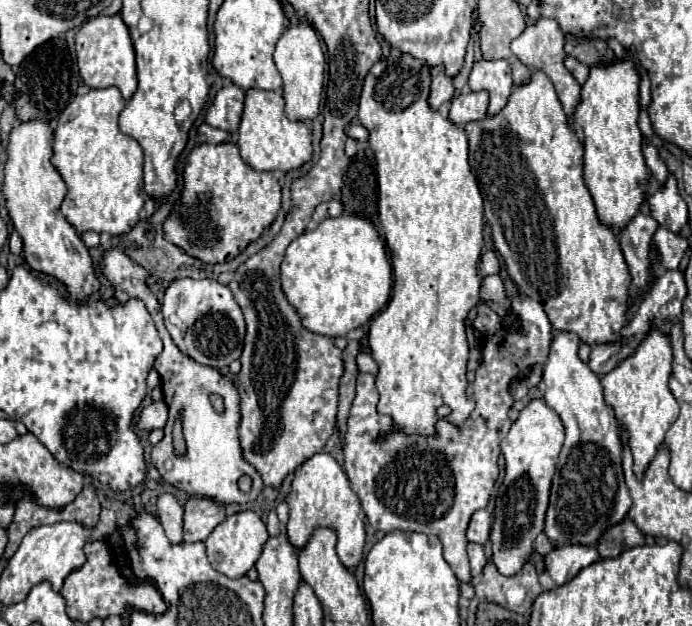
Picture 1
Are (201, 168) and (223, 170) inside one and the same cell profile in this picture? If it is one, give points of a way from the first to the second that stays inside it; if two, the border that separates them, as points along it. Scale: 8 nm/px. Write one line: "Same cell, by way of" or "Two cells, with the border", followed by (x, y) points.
Same cell, by way of (212, 176)

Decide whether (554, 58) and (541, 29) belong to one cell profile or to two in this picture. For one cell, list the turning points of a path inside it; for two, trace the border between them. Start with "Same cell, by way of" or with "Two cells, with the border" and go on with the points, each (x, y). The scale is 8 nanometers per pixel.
Same cell, by way of (546, 44)

